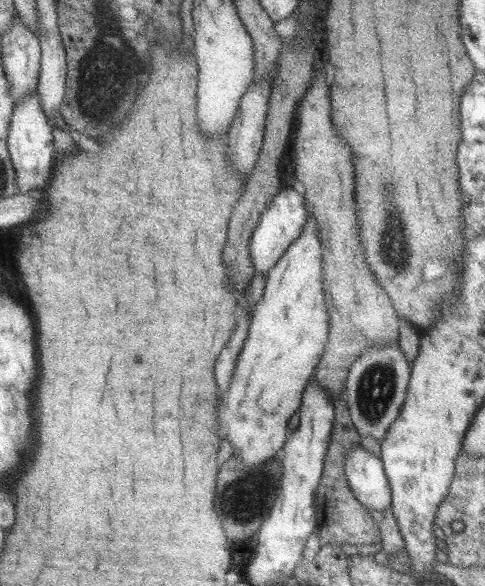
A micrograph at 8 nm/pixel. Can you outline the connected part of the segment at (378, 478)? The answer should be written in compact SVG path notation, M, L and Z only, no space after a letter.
M360 445L344 457L344 476L353 497L363 507L382 513L390 507L390 487L381 460Z

